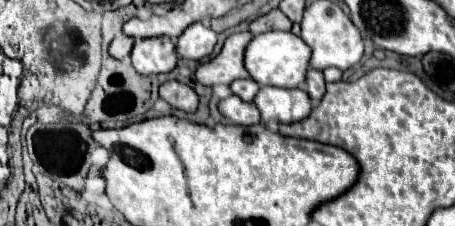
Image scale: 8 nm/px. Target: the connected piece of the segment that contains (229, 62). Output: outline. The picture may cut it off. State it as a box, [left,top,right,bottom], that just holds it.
[196,32,252,86]

